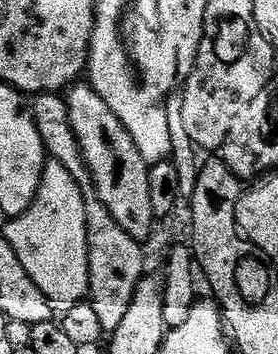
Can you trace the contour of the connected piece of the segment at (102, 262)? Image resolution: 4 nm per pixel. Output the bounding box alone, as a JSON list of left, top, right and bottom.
[28,92,144,332]

